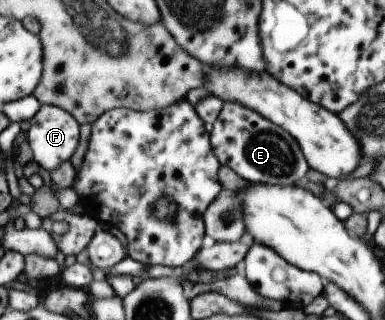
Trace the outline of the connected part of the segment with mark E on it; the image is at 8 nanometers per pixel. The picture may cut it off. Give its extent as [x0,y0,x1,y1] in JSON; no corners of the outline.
[210,102,309,187]

